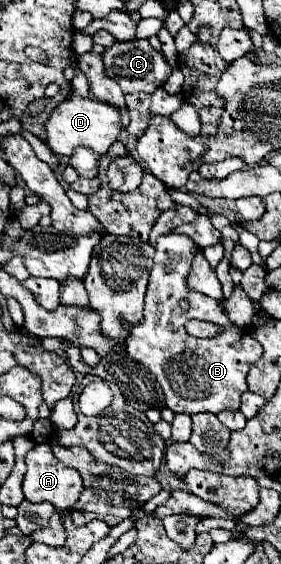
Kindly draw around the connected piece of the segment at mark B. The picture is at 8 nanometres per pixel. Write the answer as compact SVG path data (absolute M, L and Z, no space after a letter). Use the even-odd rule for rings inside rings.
M165 234L157 238L155 250L155 264L145 294L143 320L133 326L131 336L127 338L127 354L155 374L159 386L163 388L165 406L173 412L193 416L199 412L219 414L221 410L239 410L241 394L247 390L245 376L261 356L259 342L255 342L247 330L243 332L223 318L219 300L207 298L187 288L191 254L197 250L191 238L183 234ZM181 298L189 300L189 310L181 310ZM189 318L207 320L227 330L221 330L213 338L201 340L185 332L183 324Z

